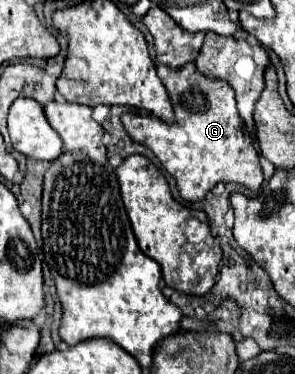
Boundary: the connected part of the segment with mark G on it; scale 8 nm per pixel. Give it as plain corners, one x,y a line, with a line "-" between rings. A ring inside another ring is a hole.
187,63
179,69
157,65
157,73
173,105
179,107
179,123
185,125
167,125
151,115
125,113
121,121
131,139
155,153
165,171
177,181
177,189
185,201
201,201
217,183
239,183
249,191
257,191
263,183
259,155
237,113
231,85
227,85
227,81
209,81
195,69
195,63

